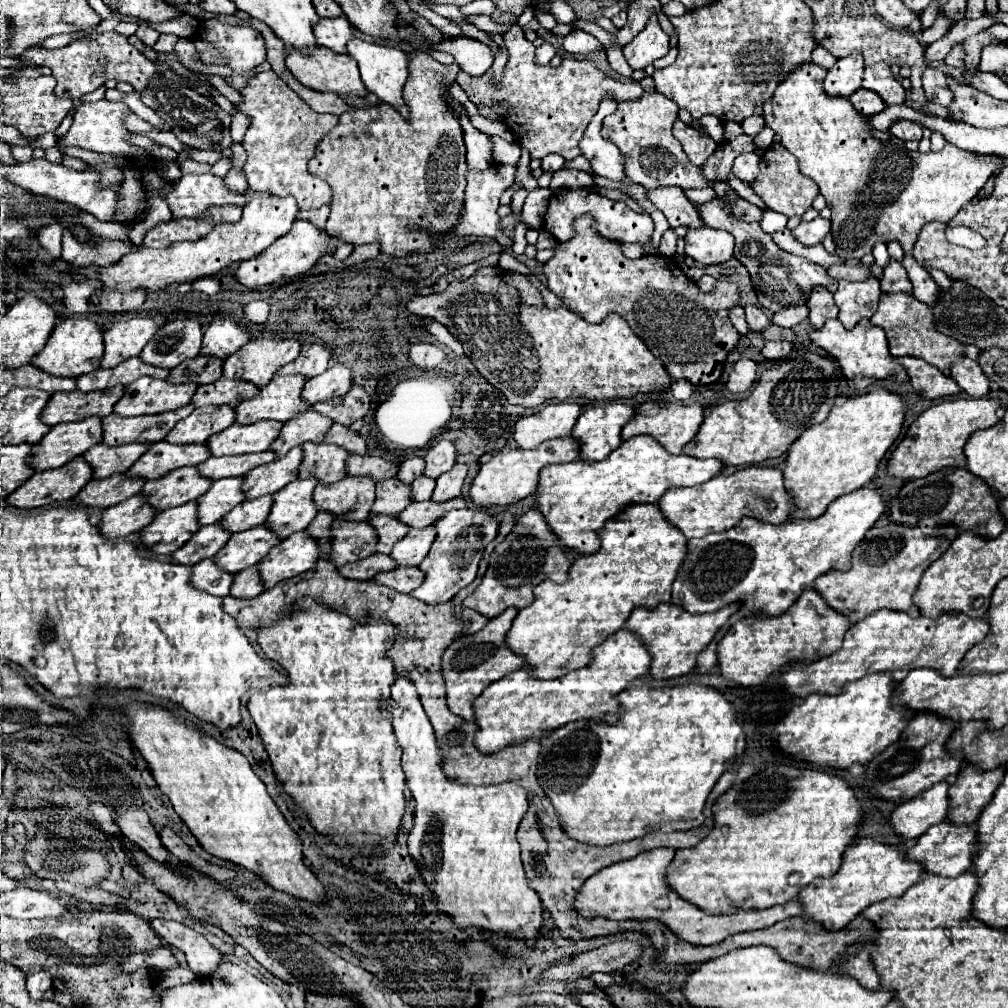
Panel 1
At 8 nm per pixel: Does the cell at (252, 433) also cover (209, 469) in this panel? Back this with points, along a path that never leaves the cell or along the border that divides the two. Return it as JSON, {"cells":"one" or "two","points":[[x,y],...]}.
{"cells":"two","points":[[211,455],[240,455],[256,452],[265,452],[266,450],[271,449]]}

